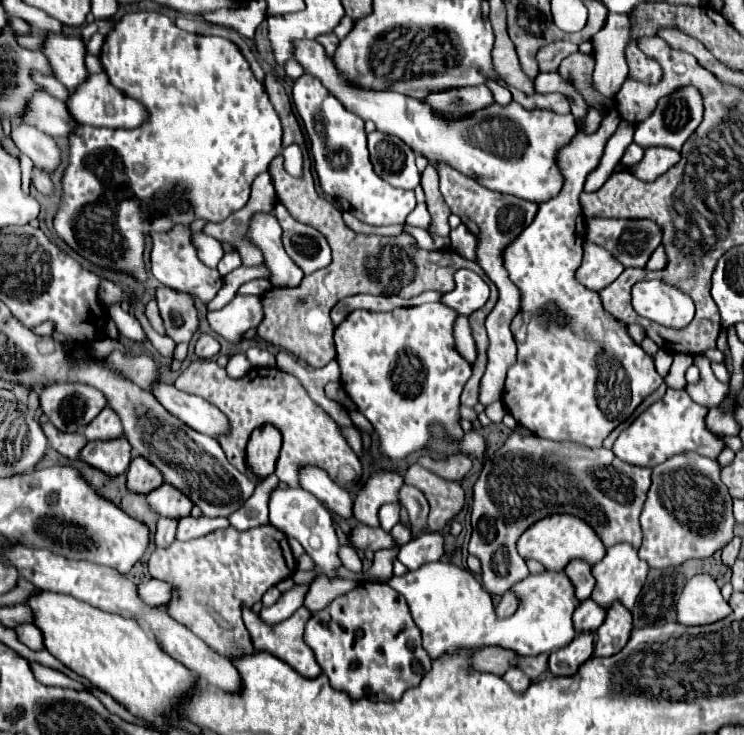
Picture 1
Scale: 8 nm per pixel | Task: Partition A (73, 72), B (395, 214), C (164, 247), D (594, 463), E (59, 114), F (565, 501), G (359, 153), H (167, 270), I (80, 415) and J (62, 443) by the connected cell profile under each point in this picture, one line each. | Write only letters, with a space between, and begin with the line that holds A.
A
B G
C H
D F
E
I
J

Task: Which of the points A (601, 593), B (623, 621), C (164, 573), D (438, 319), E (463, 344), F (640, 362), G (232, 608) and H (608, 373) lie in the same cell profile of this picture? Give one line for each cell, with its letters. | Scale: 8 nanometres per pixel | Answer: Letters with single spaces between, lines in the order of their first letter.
A
B
C G
D
E
F H

